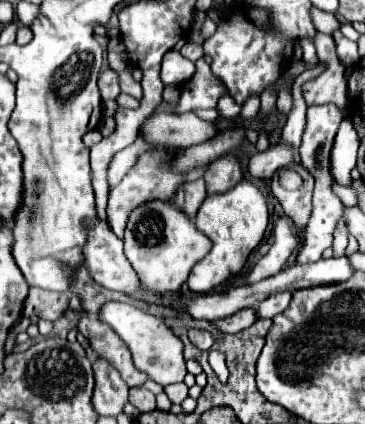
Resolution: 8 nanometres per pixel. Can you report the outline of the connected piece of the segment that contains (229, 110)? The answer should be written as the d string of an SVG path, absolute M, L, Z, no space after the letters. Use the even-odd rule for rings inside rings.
M223 95L223 97L219 99L217 109L219 109L219 113L221 113L223 117L231 117L231 119L235 119L235 117L241 113L241 105L235 103L229 95Z

